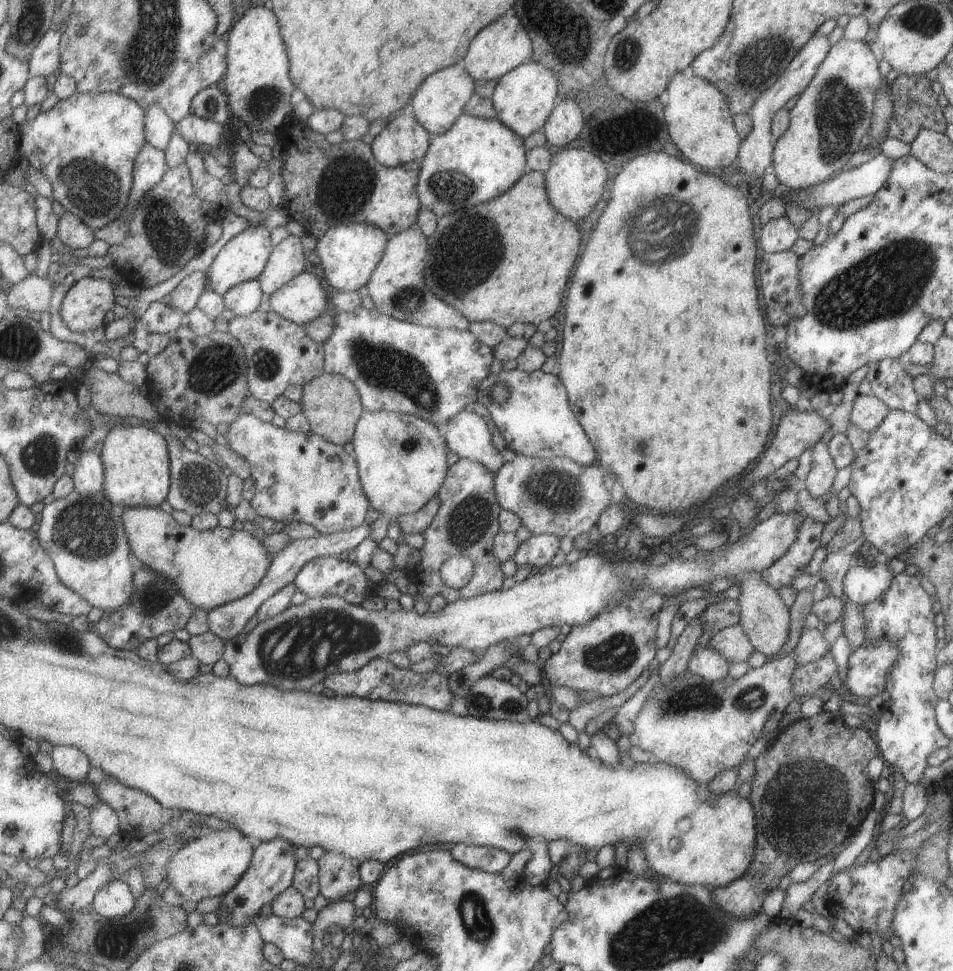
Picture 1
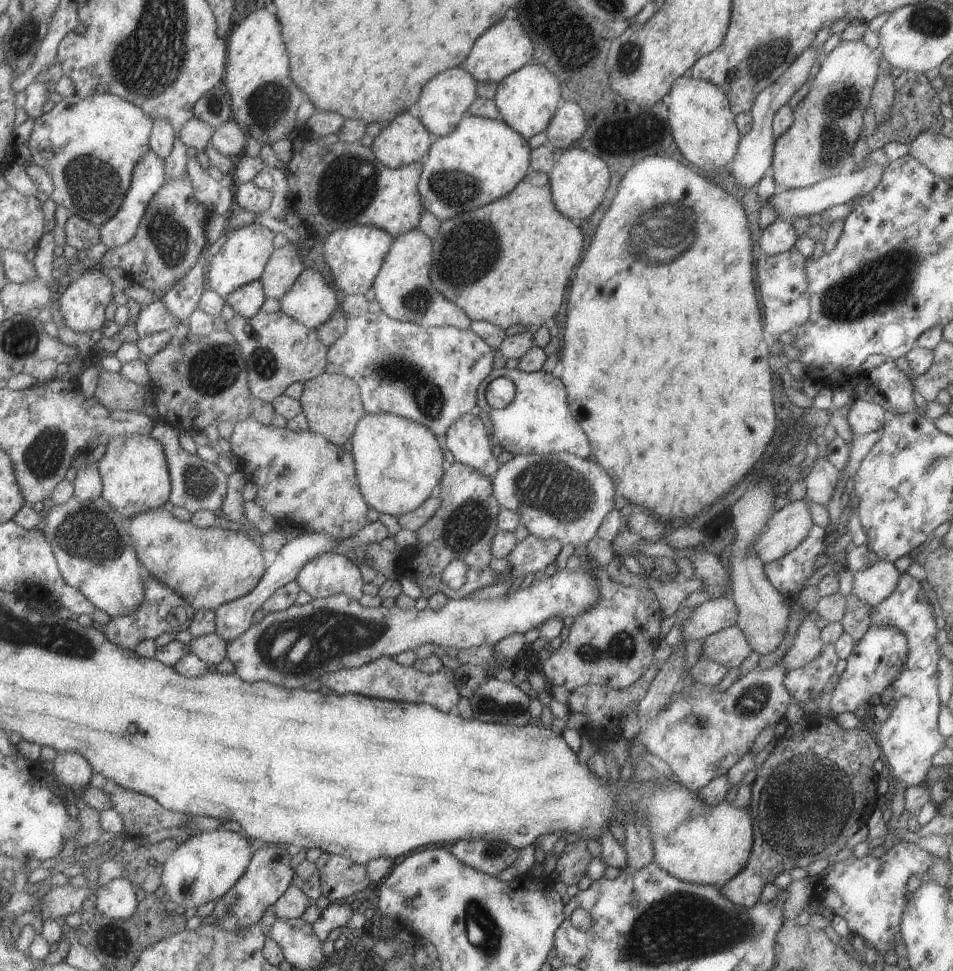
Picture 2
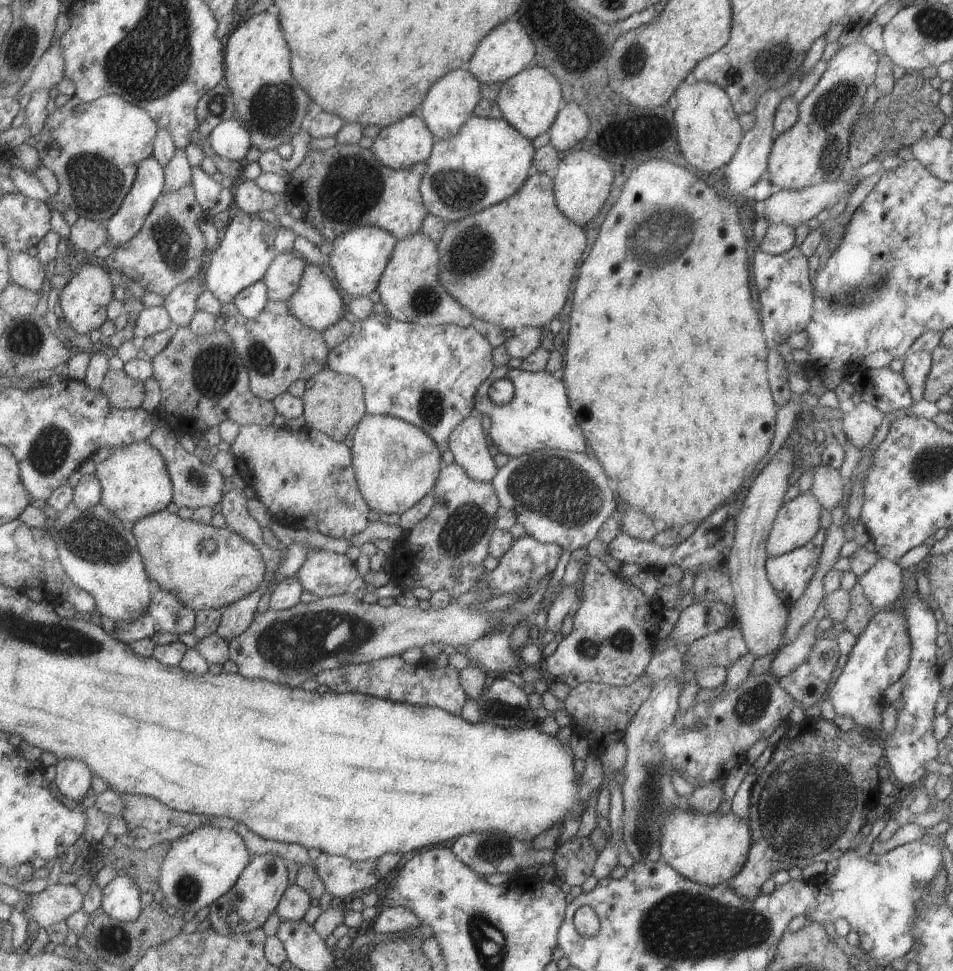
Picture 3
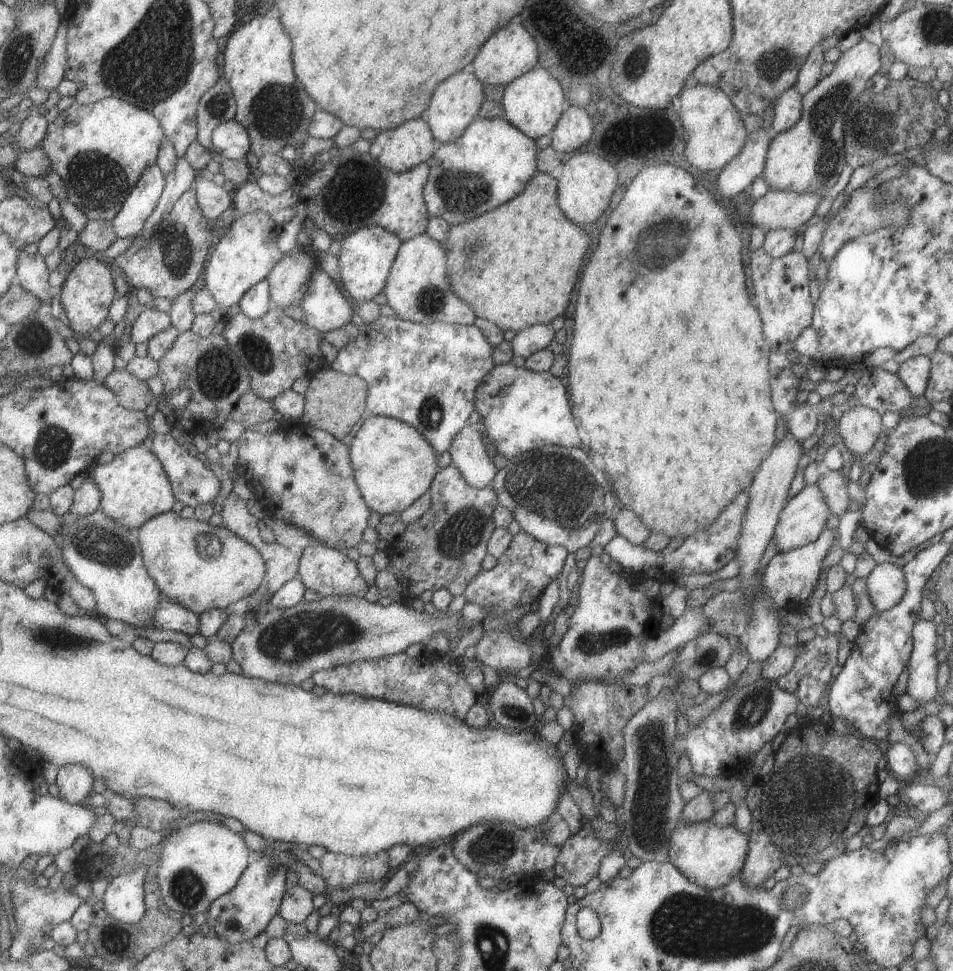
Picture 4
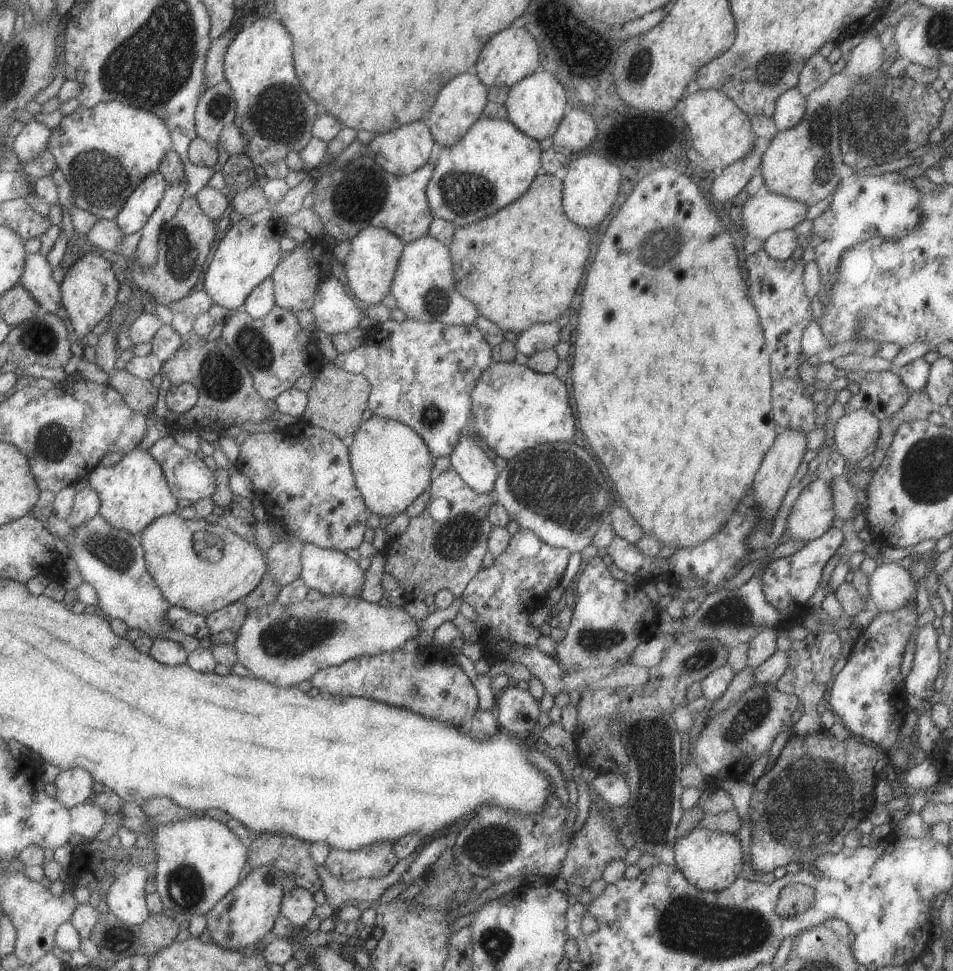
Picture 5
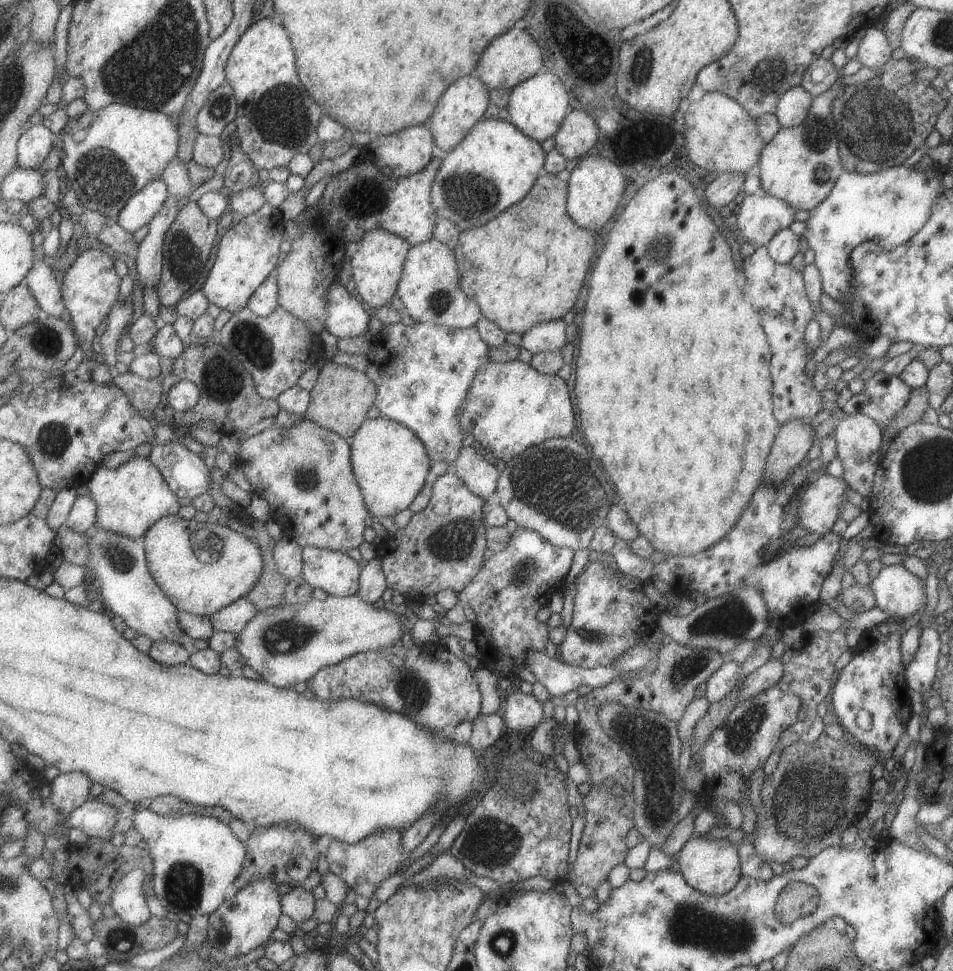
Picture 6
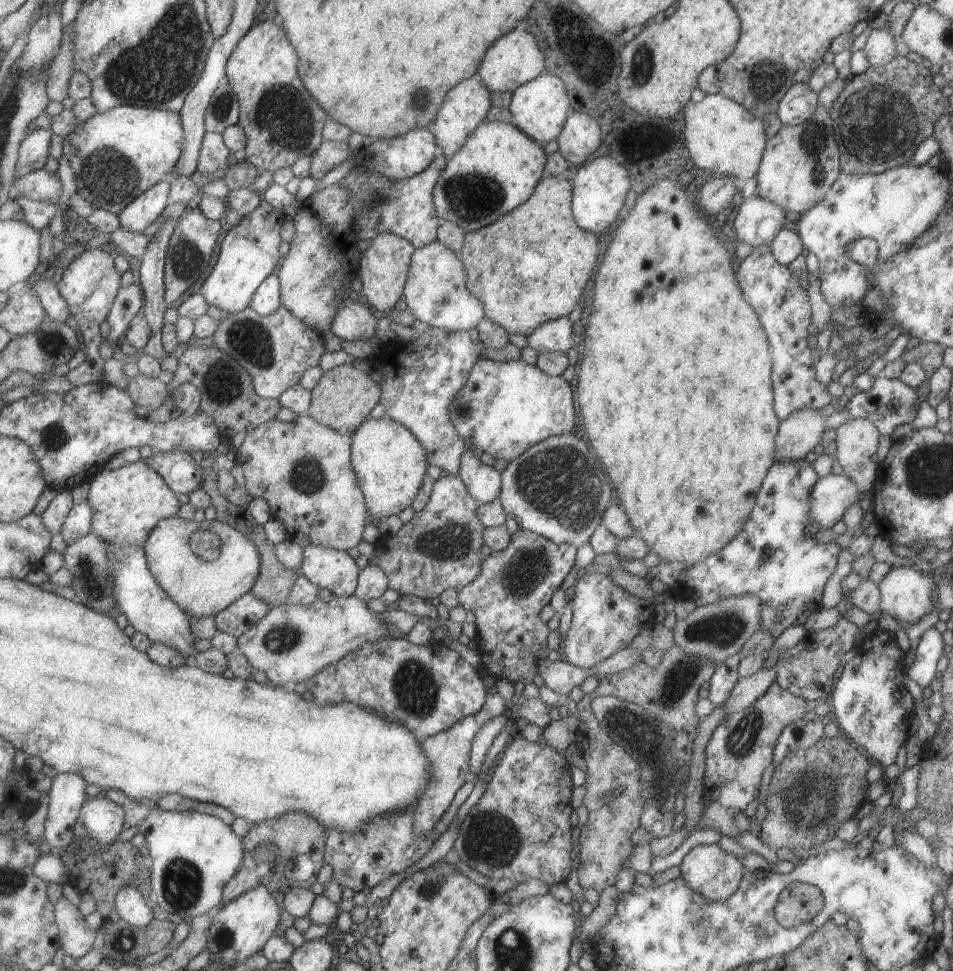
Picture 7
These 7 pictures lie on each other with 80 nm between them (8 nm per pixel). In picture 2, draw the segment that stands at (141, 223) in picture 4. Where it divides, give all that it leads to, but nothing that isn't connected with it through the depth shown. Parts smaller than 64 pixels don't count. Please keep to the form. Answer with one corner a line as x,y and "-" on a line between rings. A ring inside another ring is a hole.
153,150
147,152
147,155
143,156
143,159
138,163
138,167
135,168
134,180
123,208
119,210
119,214
114,219
101,227
102,243
109,250
124,246
135,238
135,234
137,234
139,226
142,224
143,216
146,216
147,208
150,208
151,200
154,200
155,194
161,190
163,184
166,184
166,180
166,160

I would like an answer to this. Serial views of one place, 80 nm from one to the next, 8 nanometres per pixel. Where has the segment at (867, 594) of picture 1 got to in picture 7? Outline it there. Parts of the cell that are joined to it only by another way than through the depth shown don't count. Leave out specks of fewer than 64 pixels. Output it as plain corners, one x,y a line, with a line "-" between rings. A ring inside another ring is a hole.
892,567
877,584
880,590
880,610
893,617
897,622
916,624
924,614
929,614
936,606
936,582
929,572
915,567

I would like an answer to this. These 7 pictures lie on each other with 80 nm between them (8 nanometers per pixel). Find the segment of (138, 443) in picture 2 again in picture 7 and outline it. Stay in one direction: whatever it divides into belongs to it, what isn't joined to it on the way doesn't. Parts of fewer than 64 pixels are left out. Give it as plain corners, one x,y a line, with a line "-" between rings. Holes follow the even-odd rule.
141,459
139,462
110,471
101,471
93,478
87,502
95,511
93,532
116,545
143,545
159,521
177,517
181,510
178,494
167,481

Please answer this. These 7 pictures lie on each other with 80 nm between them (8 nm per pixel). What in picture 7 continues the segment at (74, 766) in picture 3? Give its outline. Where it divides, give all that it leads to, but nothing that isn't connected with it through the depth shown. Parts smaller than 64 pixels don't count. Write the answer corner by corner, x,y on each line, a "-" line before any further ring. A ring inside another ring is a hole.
59,773
54,778
52,789
49,792
49,809
45,820
44,837
51,846
60,849
67,847
74,841
73,829
80,818
83,805
89,800
85,794
88,782
77,773

